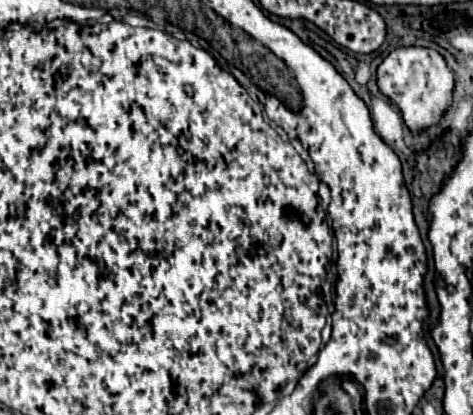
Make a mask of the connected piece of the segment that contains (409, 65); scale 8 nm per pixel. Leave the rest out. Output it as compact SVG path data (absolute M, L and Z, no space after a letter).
M423 46L395 48L377 66L377 86L379 92L385 94L399 108L407 128L413 134L419 134L439 124L441 116L449 110L453 102L455 74L447 66L445 58L433 48L423 48Z

